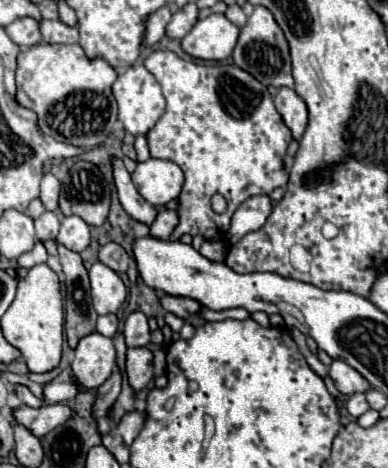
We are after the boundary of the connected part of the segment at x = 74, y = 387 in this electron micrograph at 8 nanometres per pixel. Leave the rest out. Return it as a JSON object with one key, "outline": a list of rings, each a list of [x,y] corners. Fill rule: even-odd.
{"outline":[[[52,382],[44,386],[44,402],[46,404],[66,402],[66,400],[72,400],[78,392],[80,392],[80,386],[74,382]]]}

